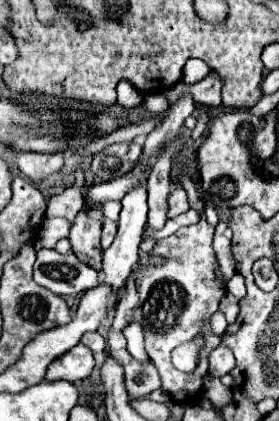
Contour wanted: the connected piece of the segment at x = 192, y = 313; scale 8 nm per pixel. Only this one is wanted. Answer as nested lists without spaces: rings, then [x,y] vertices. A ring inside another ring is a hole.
[[[179,177],[183,189],[187,191],[189,205],[201,213],[201,221],[189,227],[181,227],[167,239],[161,239],[153,253],[167,257],[167,263],[155,269],[137,269],[133,277],[125,285],[125,293],[121,295],[115,317],[113,317],[113,331],[121,333],[125,325],[137,321],[143,325],[145,331],[145,351],[149,359],[155,363],[163,389],[169,389],[173,401],[177,403],[199,403],[203,397],[203,379],[209,373],[209,353],[219,345],[219,337],[211,331],[211,315],[219,309],[219,301],[225,295],[223,289],[223,275],[219,271],[211,241],[215,227],[207,223],[203,215],[203,201],[197,195],[195,183],[191,177]],[[197,333],[205,335],[205,349],[201,353],[201,361],[193,373],[181,373],[173,369],[169,353],[185,343],[187,339],[195,337]]]

